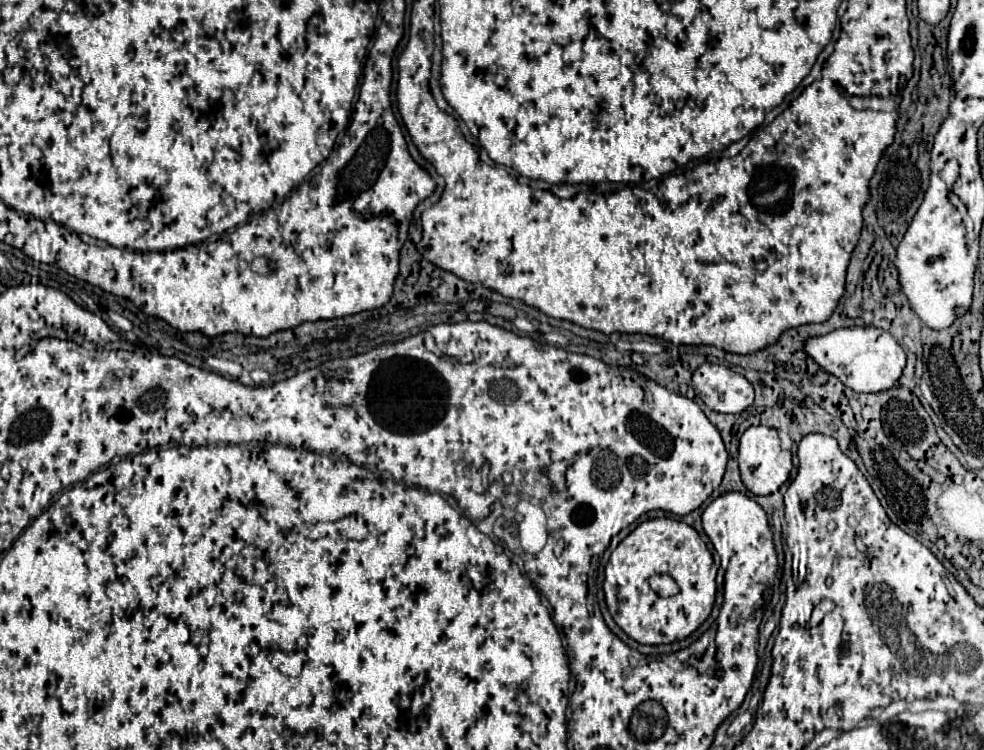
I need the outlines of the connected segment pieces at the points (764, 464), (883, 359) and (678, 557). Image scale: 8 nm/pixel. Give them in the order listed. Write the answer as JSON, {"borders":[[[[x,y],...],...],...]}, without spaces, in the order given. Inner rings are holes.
{"borders":[[[[768,426],[748,428],[740,438],[738,452],[740,452],[738,464],[740,464],[742,482],[754,496],[770,496],[778,492],[792,472],[792,452],[782,448],[782,440],[774,428]]],[[[840,328],[836,332],[816,336],[804,344],[804,350],[830,374],[840,378],[842,384],[856,392],[884,392],[890,390],[902,376],[906,354],[902,346],[880,328]]],[[[654,518],[654,520],[642,522],[634,532],[630,532],[616,546],[616,550],[610,556],[610,562],[605,566],[604,574],[603,590],[606,606],[614,622],[638,644],[658,646],[658,644],[672,644],[676,640],[684,640],[694,630],[698,630],[698,626],[708,618],[715,603],[717,569],[714,570],[712,554],[706,548],[700,534],[692,526],[678,520]],[[654,574],[670,574],[674,582],[680,586],[680,592],[672,598],[660,598],[648,584],[650,576]]]]}

